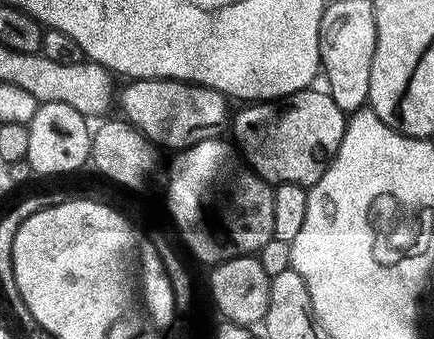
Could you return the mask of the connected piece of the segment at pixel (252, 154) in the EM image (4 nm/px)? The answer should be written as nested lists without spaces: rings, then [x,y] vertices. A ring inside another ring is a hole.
[[[317,89],[300,90],[272,102],[245,104],[240,107],[242,110],[238,114],[236,111],[232,115],[231,127],[233,126],[234,138],[232,141],[249,169],[264,182],[273,186],[299,184],[308,188],[314,186],[323,176],[323,172],[327,172],[327,168],[333,163],[335,152],[339,152],[339,144],[343,144],[347,114],[340,110],[324,89]]]

